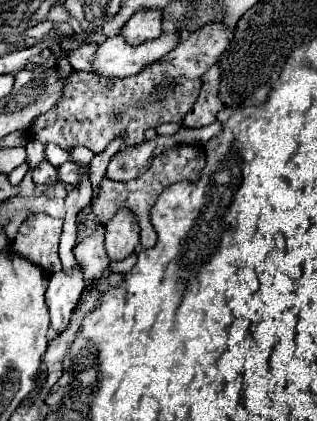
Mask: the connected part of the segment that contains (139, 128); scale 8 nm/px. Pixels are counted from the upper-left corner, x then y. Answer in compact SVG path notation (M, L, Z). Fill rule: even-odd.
M208 23L192 31L166 55L166 73L162 63L152 63L134 77L114 79L110 83L94 81L90 73L70 73L62 89L62 99L36 119L30 131L32 137L40 143L56 143L60 147L84 145L94 153L102 153L116 135L124 135L124 145L136 145L144 141L148 127L168 121L180 123L198 99L202 73L218 61L222 49L226 49L226 41L230 41L230 33L232 29L220 23Z

